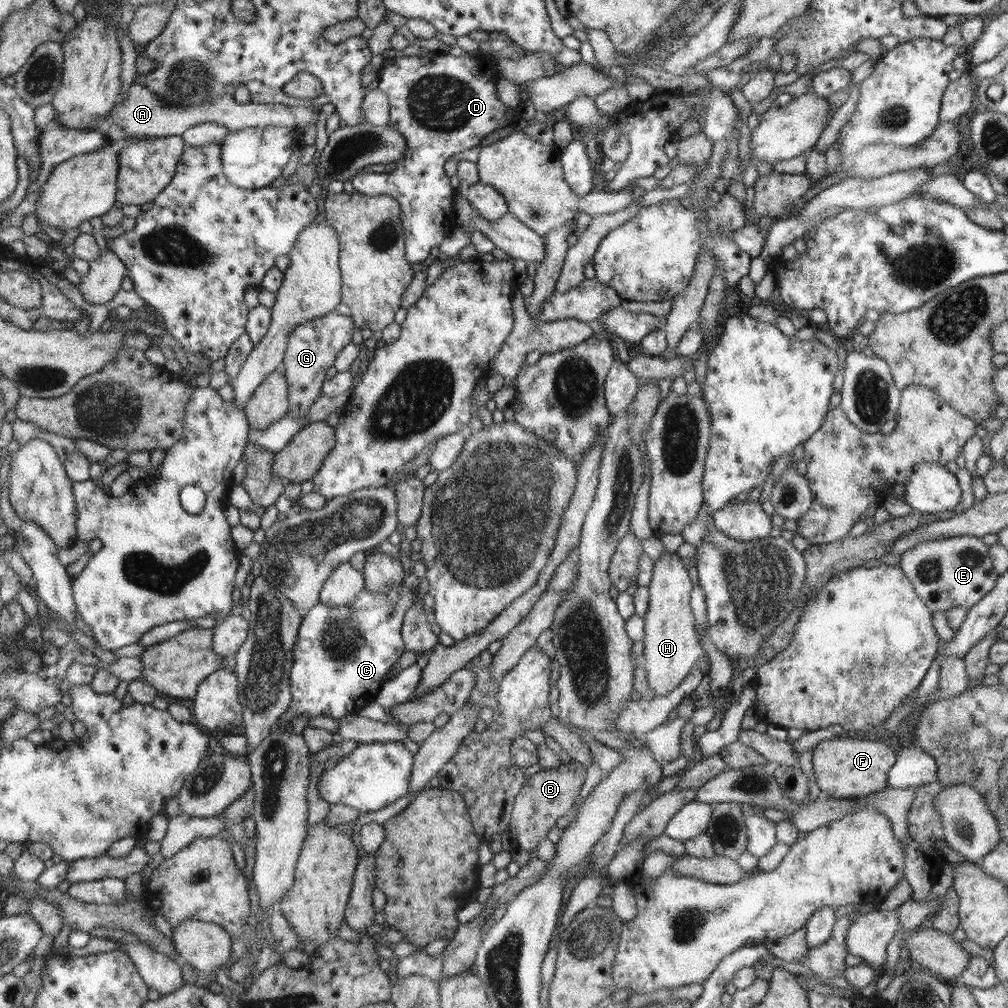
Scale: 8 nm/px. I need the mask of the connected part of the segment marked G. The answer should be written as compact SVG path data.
M336 310L327 312L320 318L299 324L288 337L287 347L282 364L287 379L288 401L290 409L288 414L298 417L304 422L304 427L312 425L308 421L308 412L312 404L322 396L322 386L326 381L326 370L330 369L336 361L337 354L352 340L355 324L351 317L337 313Z

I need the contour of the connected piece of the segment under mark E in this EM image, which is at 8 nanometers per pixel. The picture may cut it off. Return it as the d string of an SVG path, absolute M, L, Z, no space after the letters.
M971 536L944 537L915 544L901 554L899 564L931 613L948 611L955 606L969 609L994 588L1000 576L989 557L989 546L982 538Z

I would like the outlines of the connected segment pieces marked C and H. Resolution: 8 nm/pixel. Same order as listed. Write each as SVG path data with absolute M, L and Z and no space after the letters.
M404 584L390 585L373 593L364 588L360 594L342 606L326 606L318 603L310 608L301 620L294 645L293 665L290 669L290 710L302 716L339 719L346 714L358 713L375 700L381 686L389 679L389 670L404 654L401 628L405 612L419 604L418 595Z
M667 551L654 562L648 587L649 607L643 616L646 682L650 690L662 696L673 691L689 675L696 660L705 653L698 643L696 621L691 607L692 581L677 553Z

